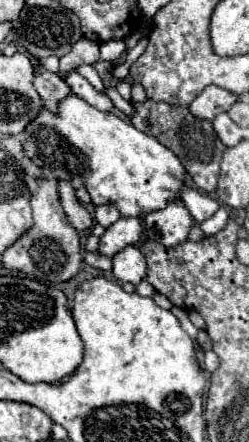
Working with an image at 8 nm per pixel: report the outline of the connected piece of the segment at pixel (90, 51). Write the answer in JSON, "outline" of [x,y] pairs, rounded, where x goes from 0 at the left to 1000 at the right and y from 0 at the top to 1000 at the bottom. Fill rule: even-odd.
{"outline":[[[321,88],[289,115],[273,124],[257,124],[241,133],[241,170],[257,174],[265,165],[281,165],[289,156],[305,156],[313,147],[329,143],[386,143],[402,133],[402,115],[394,115],[394,102],[369,97],[361,88]]]}

